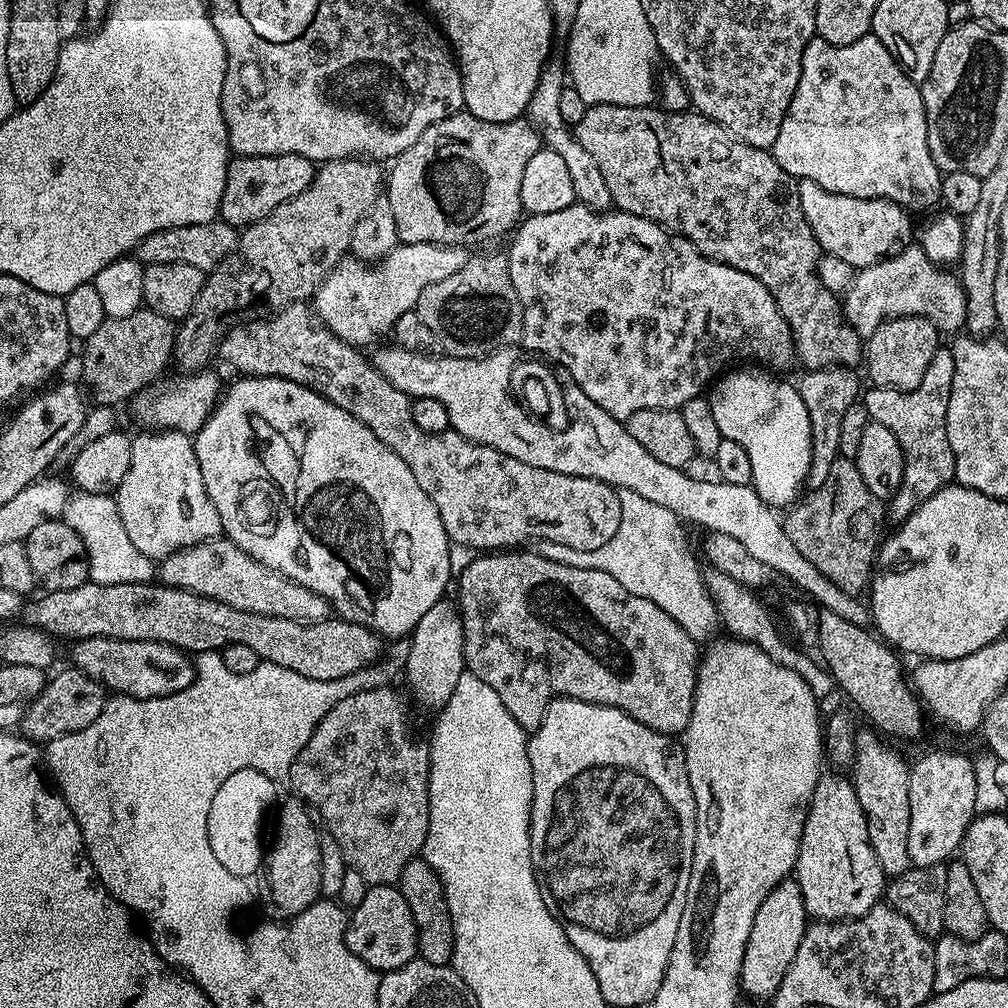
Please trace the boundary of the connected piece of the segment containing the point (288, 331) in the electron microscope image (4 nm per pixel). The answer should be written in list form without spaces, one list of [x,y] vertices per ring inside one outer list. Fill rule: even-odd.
[[[303,303],[289,304],[288,307],[281,308],[269,316],[272,316],[269,320],[252,320],[249,324],[237,323],[220,339],[218,356],[221,356],[230,367],[237,368],[237,373],[249,376],[277,376],[323,393],[325,391],[324,368],[360,368],[366,364],[365,357],[363,360],[362,357],[356,356],[357,349],[353,345],[340,340],[328,328],[325,328]]]

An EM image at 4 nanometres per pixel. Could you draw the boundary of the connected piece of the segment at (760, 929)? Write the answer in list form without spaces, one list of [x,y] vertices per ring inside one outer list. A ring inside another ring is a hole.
[[[795,878],[778,882],[778,886],[774,886],[766,898],[762,898],[762,906],[758,906],[758,914],[754,914],[754,926],[750,926],[750,938],[742,958],[739,991],[743,995],[745,992],[756,1000],[767,1001],[775,994],[786,970],[794,962],[794,954],[798,954],[804,929],[809,923],[802,890]]]

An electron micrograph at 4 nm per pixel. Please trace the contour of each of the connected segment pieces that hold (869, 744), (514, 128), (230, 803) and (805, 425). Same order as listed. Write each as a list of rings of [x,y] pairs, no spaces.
[[[857,731],[856,755],[854,757],[854,769],[856,768],[856,770],[853,774],[850,774],[850,779],[856,786],[858,800],[866,814],[870,846],[874,846],[874,854],[882,866],[885,877],[895,878],[908,871],[912,864],[910,850],[908,849],[908,843],[910,842],[910,764],[909,761],[904,761],[902,757],[895,756],[879,740],[881,737],[875,731],[872,732]]]
[[[461,110],[434,122],[410,150],[391,161],[392,173],[386,176],[386,198],[390,202],[390,214],[394,214],[397,241],[402,244],[472,246],[475,240],[496,240],[503,232],[511,233],[522,216],[514,190],[520,187],[526,162],[530,162],[541,147],[539,132],[524,118],[486,122]]]
[[[238,770],[238,774],[230,774],[222,786],[218,786],[218,794],[214,794],[214,802],[210,802],[210,822],[208,837],[210,850],[226,866],[231,873],[246,875],[263,865],[266,855],[266,832],[264,836],[264,819],[268,816],[268,807],[276,796],[277,785],[266,774],[258,770]]]
[[[764,371],[721,375],[711,385],[712,394],[707,399],[723,439],[738,442],[749,455],[751,485],[757,494],[770,505],[792,506],[801,495],[800,487],[805,487],[812,465],[810,414],[806,414],[806,402],[802,402],[795,383],[787,384],[771,376],[776,375],[771,371]]]

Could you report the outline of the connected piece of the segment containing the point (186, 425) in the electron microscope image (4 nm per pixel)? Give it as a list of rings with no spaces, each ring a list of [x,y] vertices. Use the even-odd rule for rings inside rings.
[[[197,370],[180,374],[177,375],[177,380],[161,379],[139,393],[134,405],[136,404],[137,418],[144,423],[143,427],[148,430],[171,430],[195,434],[207,422],[222,395],[219,378],[208,371]]]

